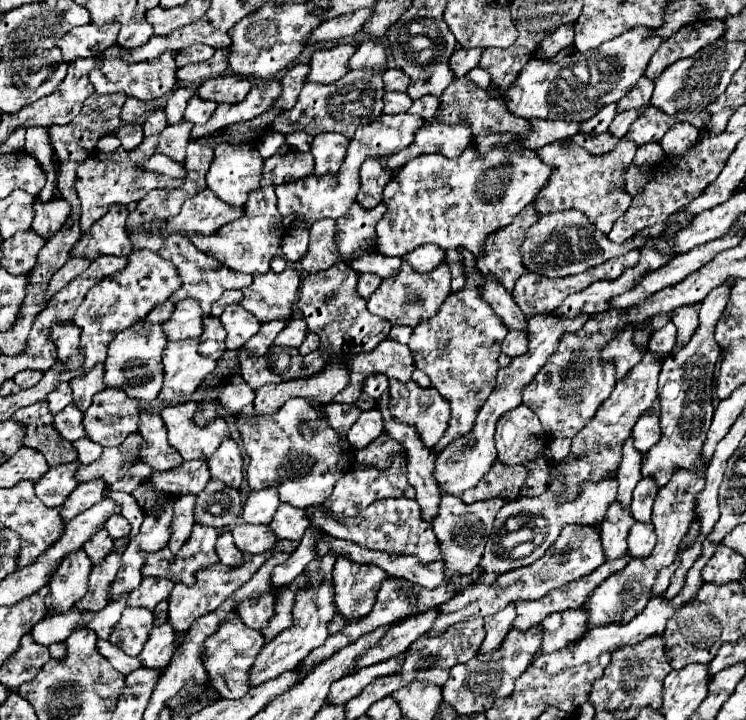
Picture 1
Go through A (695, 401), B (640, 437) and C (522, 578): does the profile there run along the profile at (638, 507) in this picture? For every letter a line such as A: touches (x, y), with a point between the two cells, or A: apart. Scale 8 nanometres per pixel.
A: touches (652, 478)
B: apart
C: apart

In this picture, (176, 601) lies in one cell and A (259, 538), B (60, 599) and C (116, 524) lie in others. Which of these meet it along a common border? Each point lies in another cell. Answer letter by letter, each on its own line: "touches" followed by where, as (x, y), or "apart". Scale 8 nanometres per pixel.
A: touches (257, 553)
B: apart
C: apart

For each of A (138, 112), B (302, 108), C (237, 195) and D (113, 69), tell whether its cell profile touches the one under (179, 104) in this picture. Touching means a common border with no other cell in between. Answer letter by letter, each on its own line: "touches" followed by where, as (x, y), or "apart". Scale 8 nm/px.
A: apart
B: apart
C: apart
D: touches (171, 91)

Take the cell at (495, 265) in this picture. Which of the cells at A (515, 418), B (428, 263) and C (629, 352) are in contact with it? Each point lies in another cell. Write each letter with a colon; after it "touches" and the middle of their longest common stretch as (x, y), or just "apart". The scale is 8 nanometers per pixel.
A: apart
B: apart
C: apart

